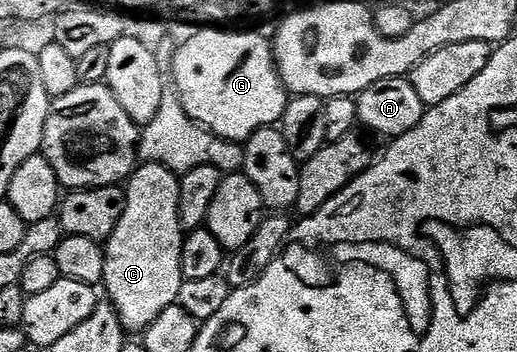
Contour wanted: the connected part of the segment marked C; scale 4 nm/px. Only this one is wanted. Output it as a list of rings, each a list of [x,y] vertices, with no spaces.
[[[142,163],[128,178],[126,206],[116,231],[104,242],[106,262],[102,285],[114,306],[123,330],[142,335],[169,305],[177,302],[183,282],[180,251],[184,230],[178,218],[179,174],[156,163]]]

